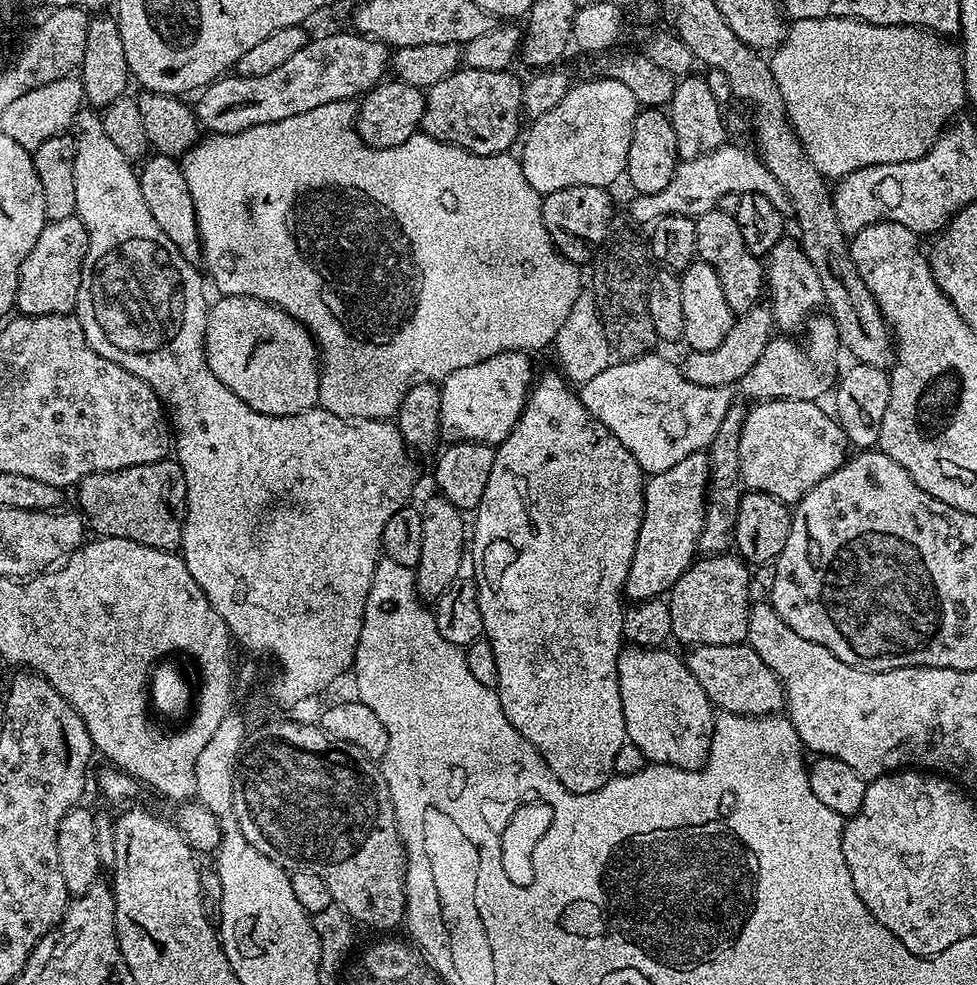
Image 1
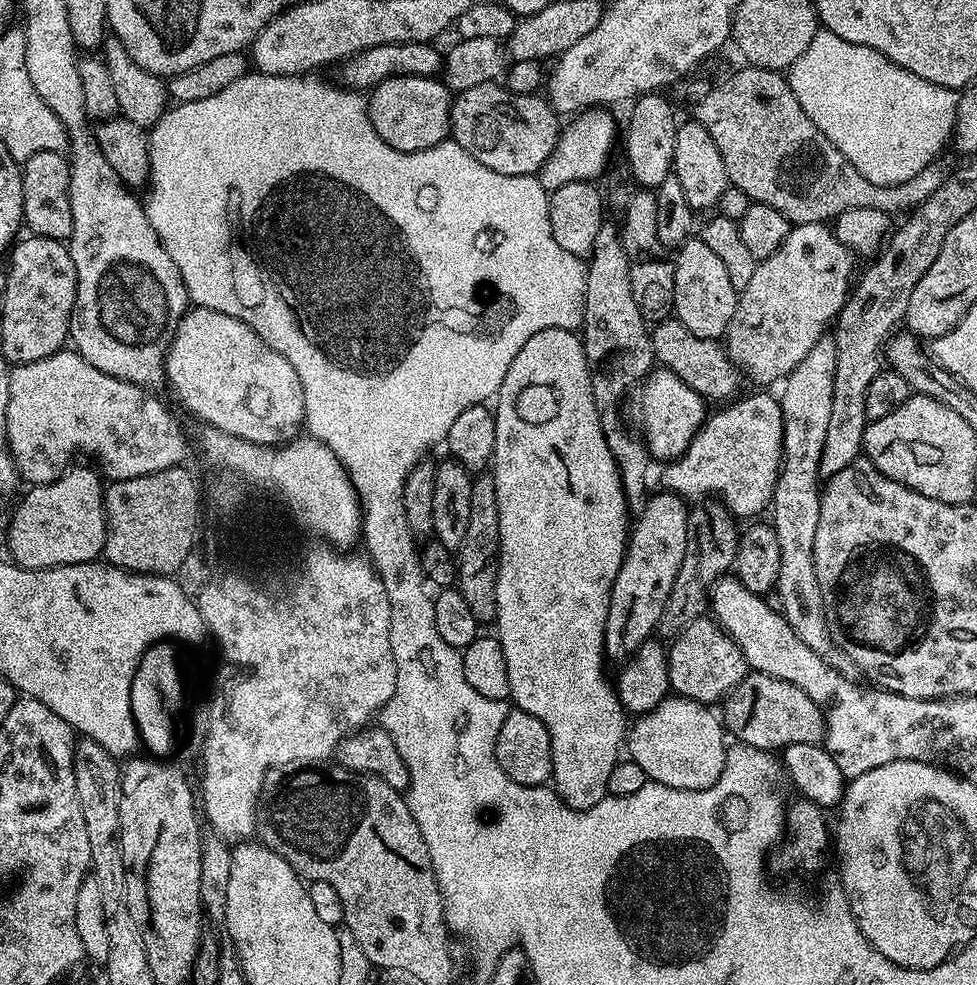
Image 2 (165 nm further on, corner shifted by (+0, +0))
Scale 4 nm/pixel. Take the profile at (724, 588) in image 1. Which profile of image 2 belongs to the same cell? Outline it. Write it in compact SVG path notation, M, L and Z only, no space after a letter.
M701 618L688 624L668 648L669 689L677 696L685 696L707 706L719 705L749 671L742 650L712 618Z

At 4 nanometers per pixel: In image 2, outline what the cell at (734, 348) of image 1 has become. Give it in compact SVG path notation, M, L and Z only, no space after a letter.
M827 223L789 227L782 246L778 246L770 258L759 261L754 278L739 289L734 318L726 333L726 351L737 369L756 384L772 384L775 380L777 383L792 373L794 366L798 366L798 362L802 362L802 358L806 358L806 354L810 354L810 350L820 341L820 337L829 331L848 300L857 271L856 263L857 257L842 246L842 242L838 242L835 231Z

